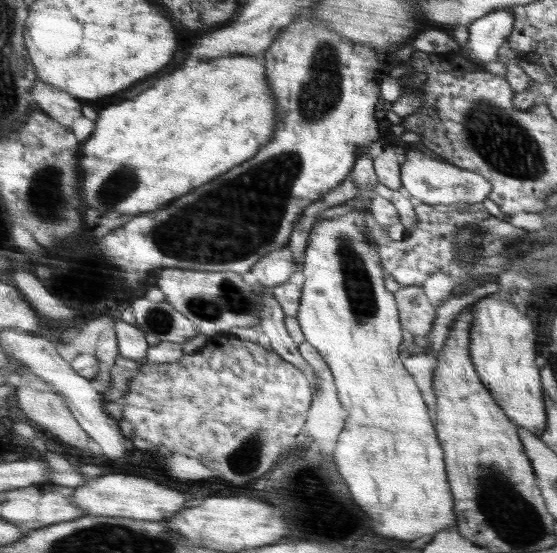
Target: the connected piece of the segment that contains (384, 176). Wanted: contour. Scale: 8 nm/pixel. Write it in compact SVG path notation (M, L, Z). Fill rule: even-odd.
M380 141L376 145L370 145L369 155L376 157L375 173L378 181L388 187L388 189L402 190L401 187L401 164L398 162L394 148L384 147Z

